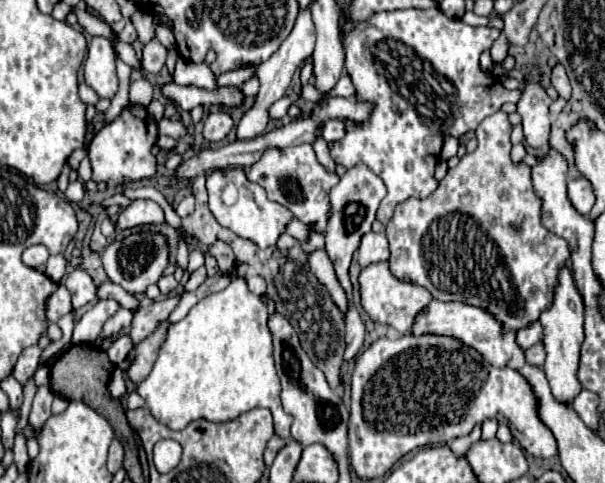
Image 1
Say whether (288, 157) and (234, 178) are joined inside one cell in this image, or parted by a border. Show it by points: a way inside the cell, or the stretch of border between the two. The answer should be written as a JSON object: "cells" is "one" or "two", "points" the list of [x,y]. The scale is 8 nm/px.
{"cells":"two","points":[[247,173],[248,179],[264,187],[270,201],[281,203],[293,213],[293,216]]}

